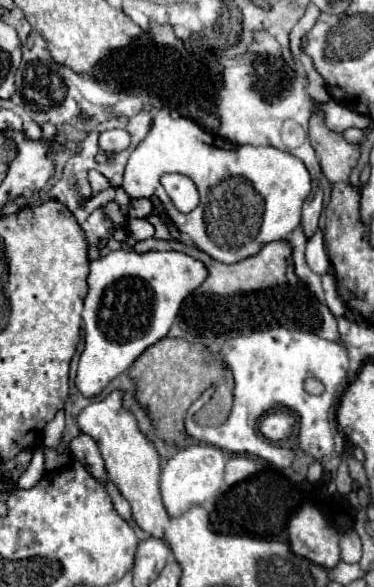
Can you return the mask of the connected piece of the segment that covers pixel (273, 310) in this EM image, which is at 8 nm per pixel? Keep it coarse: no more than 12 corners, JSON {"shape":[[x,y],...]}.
{"shape":[[178,240],[208,278],[178,324],[194,336],[282,326],[340,340],[336,316],[296,276],[288,240],[236,264]]}

